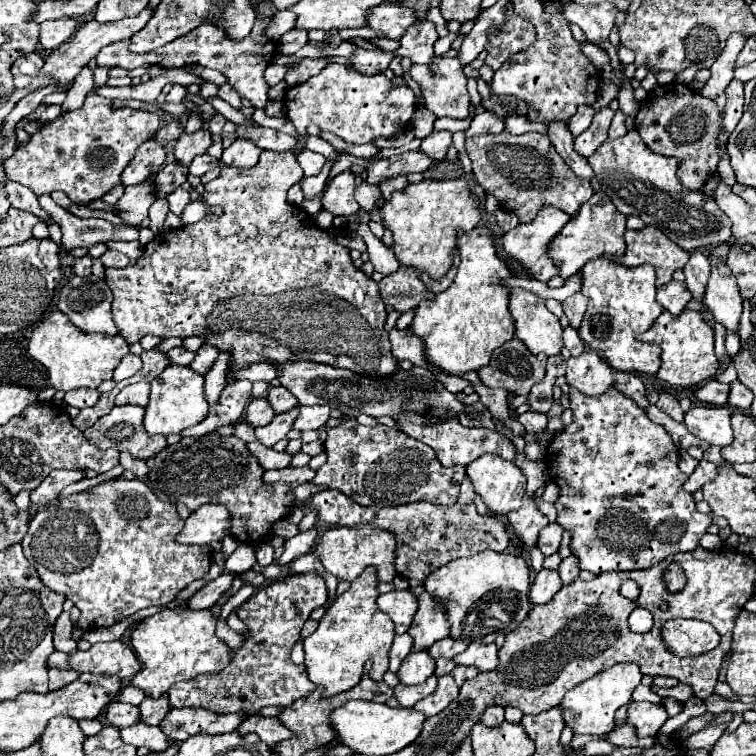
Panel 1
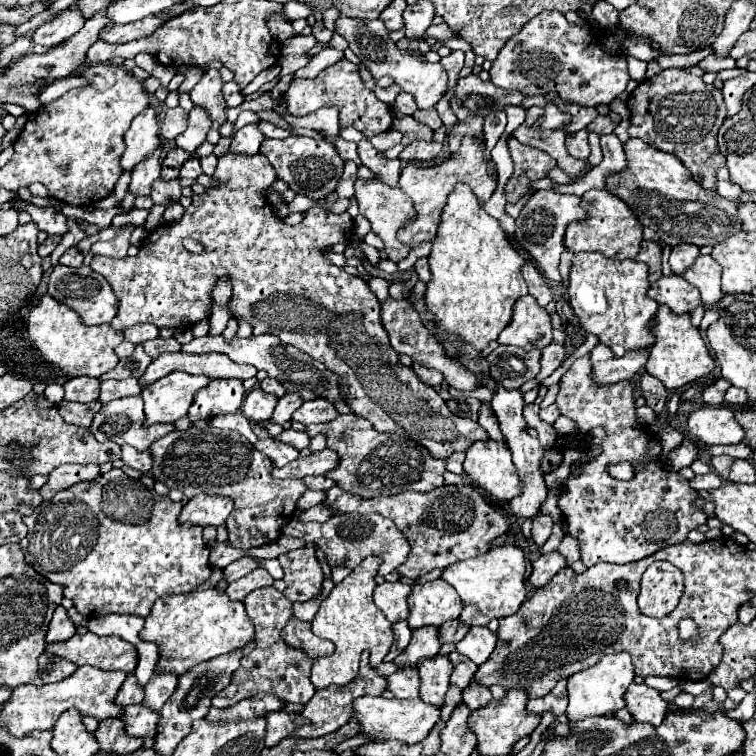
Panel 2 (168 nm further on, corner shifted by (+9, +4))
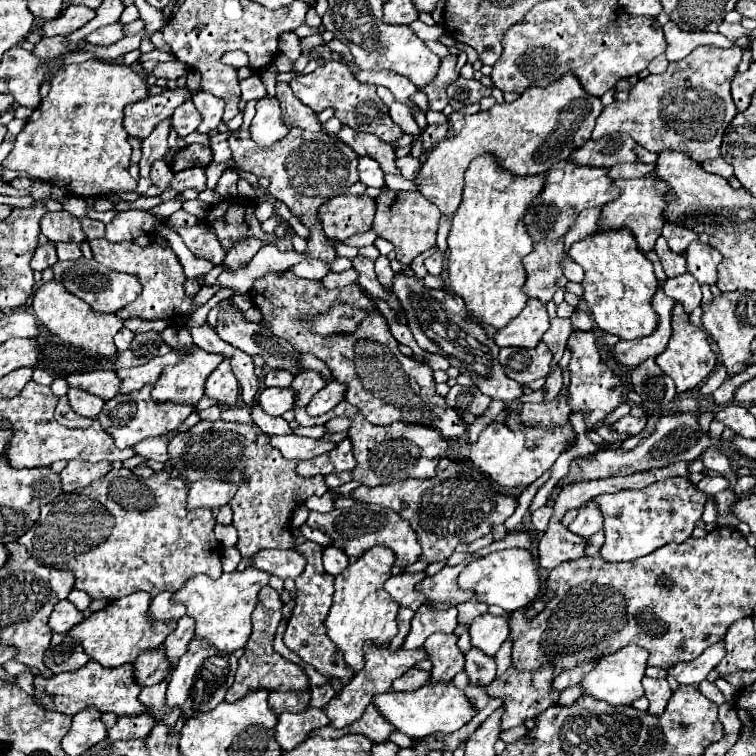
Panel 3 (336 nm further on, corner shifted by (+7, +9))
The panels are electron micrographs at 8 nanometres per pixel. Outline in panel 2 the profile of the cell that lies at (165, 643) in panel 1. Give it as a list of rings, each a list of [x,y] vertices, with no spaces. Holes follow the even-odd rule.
[[[210,587],[158,599],[152,613],[146,617],[140,637],[144,641],[154,641],[160,647],[162,657],[156,671],[174,671],[176,675],[182,675],[202,661],[246,647],[254,641],[254,627],[242,601],[232,601],[226,591]]]

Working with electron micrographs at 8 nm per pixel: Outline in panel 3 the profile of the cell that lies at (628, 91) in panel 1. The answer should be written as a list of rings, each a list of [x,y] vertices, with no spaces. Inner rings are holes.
[[[478,156],[466,170],[464,176],[464,194],[462,194],[462,202],[452,218],[452,228],[450,228],[450,236],[448,236],[448,280],[450,284],[444,286],[444,292],[462,296],[466,302],[466,310],[468,310],[468,320],[476,322],[476,324],[488,324],[496,330],[504,328],[512,318],[516,318],[522,308],[528,302],[528,294],[524,292],[524,284],[526,284],[526,268],[522,264],[522,258],[526,254],[530,254],[532,250],[532,240],[522,224],[522,216],[528,208],[528,204],[532,202],[532,198],[536,198],[544,186],[544,174],[536,174],[536,176],[512,176],[510,172],[502,170],[498,166],[496,160],[492,160],[492,156]]]

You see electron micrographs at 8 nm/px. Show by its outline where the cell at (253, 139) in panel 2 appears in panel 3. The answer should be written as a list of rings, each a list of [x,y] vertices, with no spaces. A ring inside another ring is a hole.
[[[262,98],[256,104],[256,116],[250,124],[250,136],[258,146],[272,146],[288,134],[280,118],[280,104],[276,98]]]

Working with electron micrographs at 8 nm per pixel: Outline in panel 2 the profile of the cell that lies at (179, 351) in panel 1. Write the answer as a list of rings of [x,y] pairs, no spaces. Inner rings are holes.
[[[206,335],[184,345],[182,351],[184,353],[208,353],[208,351],[226,353],[234,363],[246,363],[246,365],[254,365],[256,369],[264,369],[270,377],[276,377],[288,391],[298,391],[304,401],[324,397],[334,403],[336,399],[340,399],[338,375],[334,375],[330,369],[326,369],[322,363],[302,353],[300,349],[292,345],[282,345],[276,335],[258,335],[258,337],[250,335],[246,339],[240,339],[240,337],[224,339],[222,335]]]

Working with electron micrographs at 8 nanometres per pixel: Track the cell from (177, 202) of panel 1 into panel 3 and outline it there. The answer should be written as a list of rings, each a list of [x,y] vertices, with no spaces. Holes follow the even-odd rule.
[[[156,160],[156,162],[152,164],[152,174],[150,174],[150,178],[152,178],[152,184],[154,184],[156,188],[168,190],[168,182],[174,178],[174,172],[170,170],[170,166],[168,166],[164,160]]]

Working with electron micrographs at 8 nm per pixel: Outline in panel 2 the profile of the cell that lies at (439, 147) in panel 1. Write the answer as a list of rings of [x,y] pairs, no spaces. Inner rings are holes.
[[[394,111],[394,119],[392,119],[392,129],[400,131],[404,135],[402,145],[410,145],[412,141],[418,141],[418,139],[432,141],[432,135],[434,135],[428,125],[422,125],[416,119],[402,115],[402,113],[396,113],[396,111]]]

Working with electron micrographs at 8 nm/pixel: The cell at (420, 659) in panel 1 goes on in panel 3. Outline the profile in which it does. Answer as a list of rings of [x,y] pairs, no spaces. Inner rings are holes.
[[[426,604],[418,608],[418,612],[412,618],[412,630],[406,636],[402,650],[418,650],[424,646],[424,640],[434,634],[434,632],[442,632],[442,634],[452,634],[454,628],[458,626],[456,622],[456,608],[448,608],[448,610],[430,610]]]

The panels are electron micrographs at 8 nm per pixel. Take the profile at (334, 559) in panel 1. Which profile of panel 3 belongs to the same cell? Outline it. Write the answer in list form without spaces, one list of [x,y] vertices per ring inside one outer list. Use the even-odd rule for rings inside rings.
[[[356,502],[350,510],[334,510],[334,512],[328,512],[328,514],[310,512],[306,524],[312,526],[312,528],[324,530],[332,538],[332,544],[336,548],[344,550],[346,556],[354,556],[354,558],[360,558],[368,548],[380,544],[380,546],[388,546],[396,554],[396,566],[404,568],[404,566],[416,562],[420,552],[422,552],[410,524],[406,520],[402,520],[394,510],[382,508],[382,506],[376,506],[376,504]]]

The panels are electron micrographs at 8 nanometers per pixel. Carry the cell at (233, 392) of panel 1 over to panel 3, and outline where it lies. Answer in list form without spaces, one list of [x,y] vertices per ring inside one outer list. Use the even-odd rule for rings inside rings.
[[[224,360],[210,376],[206,382],[206,396],[214,398],[218,402],[218,406],[226,406],[232,408],[238,404],[240,398],[240,384],[230,368],[230,362]]]

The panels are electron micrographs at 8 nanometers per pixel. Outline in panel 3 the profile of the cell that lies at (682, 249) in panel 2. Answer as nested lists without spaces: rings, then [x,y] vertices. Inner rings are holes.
[[[674,224],[664,226],[662,236],[668,240],[670,250],[676,252],[676,254],[682,254],[682,252],[688,248],[690,242],[698,240],[698,234],[696,234],[696,232],[688,230],[688,228],[678,228],[678,226],[674,226]]]

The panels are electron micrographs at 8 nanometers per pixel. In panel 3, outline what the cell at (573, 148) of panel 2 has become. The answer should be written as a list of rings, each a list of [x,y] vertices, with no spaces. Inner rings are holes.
[[[700,46],[692,50],[690,56],[678,62],[670,62],[668,70],[664,74],[650,74],[646,78],[640,78],[632,90],[630,98],[626,102],[612,102],[602,110],[602,116],[596,120],[592,138],[602,138],[606,134],[630,134],[640,146],[644,146],[650,152],[660,150],[676,150],[686,154],[688,158],[696,160],[698,164],[706,160],[714,160],[720,156],[720,144],[722,134],[736,116],[736,106],[730,96],[730,80],[736,74],[738,64],[742,62],[742,50],[740,48],[716,48],[716,46]]]

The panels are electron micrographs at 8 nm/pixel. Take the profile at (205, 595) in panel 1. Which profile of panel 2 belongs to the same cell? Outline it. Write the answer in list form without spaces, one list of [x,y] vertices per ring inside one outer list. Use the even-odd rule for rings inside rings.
[[[242,557],[242,559],[230,563],[230,565],[224,569],[224,579],[226,579],[226,581],[236,581],[236,579],[248,575],[250,571],[258,569],[258,567],[260,567],[260,563],[258,563],[256,559],[252,559],[252,557]]]

